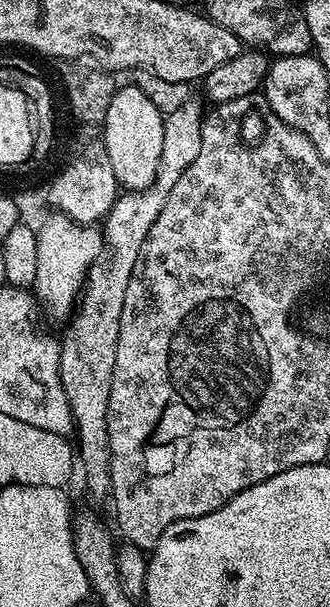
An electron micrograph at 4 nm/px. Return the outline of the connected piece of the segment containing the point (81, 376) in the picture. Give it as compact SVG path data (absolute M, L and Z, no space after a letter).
M192 99L181 103L177 111L166 114L163 118L163 134L161 135L161 159L157 162L157 175L153 183L144 189L132 189L118 194L113 207L101 225L103 235L103 251L97 260L91 264L87 273L87 280L83 282L83 292L73 310L73 316L66 326L67 338L63 337L60 347L60 379L64 387L65 396L72 408L72 418L75 421L73 432L77 442L77 461L81 466L81 473L87 476L87 489L95 497L106 498L111 492L111 448L109 447L109 387L113 383L113 359L117 359L117 335L121 327L121 307L125 303L125 287L133 273L133 267L139 258L141 247L149 235L149 227L157 223L157 215L161 215L161 207L165 207L165 199L169 199L169 191L173 191L177 179L185 175L189 163L197 159L201 151L201 127L205 116L205 109Z

